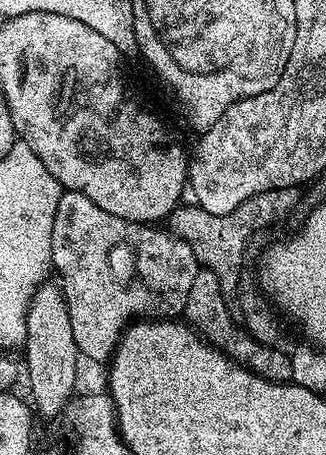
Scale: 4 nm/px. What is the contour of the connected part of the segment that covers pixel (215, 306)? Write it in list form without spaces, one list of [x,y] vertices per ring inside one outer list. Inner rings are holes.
[[[203,268],[197,269],[194,284],[190,284],[190,292],[186,296],[183,321],[191,326],[197,334],[203,336],[213,346],[223,350],[227,358],[232,358],[239,366],[244,366],[250,372],[269,378],[271,382],[291,383],[291,360],[287,353],[279,350],[279,345],[259,343],[251,337],[248,331],[234,315],[228,311],[229,299],[225,298],[220,288],[220,281],[212,272]]]

